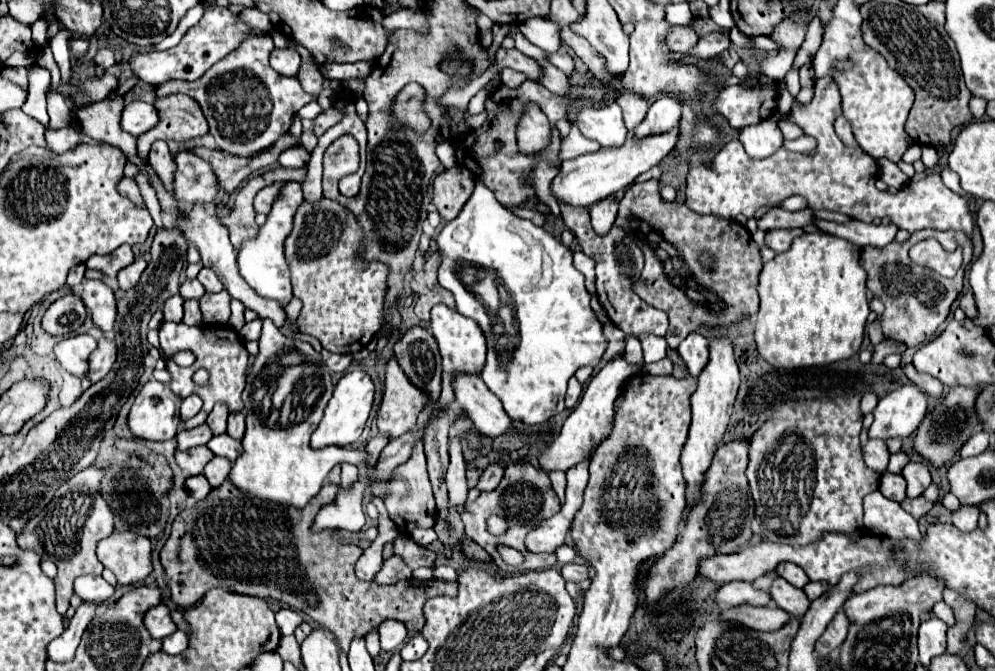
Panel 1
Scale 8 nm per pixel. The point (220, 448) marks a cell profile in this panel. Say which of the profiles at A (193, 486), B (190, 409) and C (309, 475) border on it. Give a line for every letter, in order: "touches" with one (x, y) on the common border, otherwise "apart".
A: apart
B: apart
C: touches (240, 452)

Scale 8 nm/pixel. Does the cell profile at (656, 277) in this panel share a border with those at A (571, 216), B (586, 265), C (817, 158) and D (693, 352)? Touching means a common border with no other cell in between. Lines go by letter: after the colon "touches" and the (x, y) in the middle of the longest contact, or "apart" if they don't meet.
A: touches (639, 276)
B: apart
C: touches (707, 214)
D: touches (685, 337)

